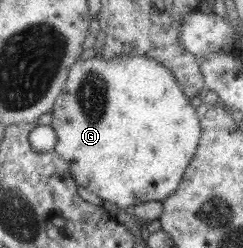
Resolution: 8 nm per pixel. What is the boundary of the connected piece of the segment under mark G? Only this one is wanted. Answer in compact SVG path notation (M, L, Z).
M127 53L105 60L101 54L95 54L89 59L77 59L69 67L68 75L63 83L61 92L57 95L50 110L52 114L50 125L55 131L56 136L54 152L65 162L75 185L77 187L87 188L89 192L101 198L103 202L112 202L121 209L136 206L136 204L142 202L149 202L149 200L162 202L165 198L169 197L169 194L173 194L177 190L177 186L181 182L181 178L183 178L189 162L193 159L197 142L199 142L199 121L196 115L196 109L191 106L189 99L188 96L183 94L181 87L169 72L169 69L166 69L160 62L154 61L145 55Z

